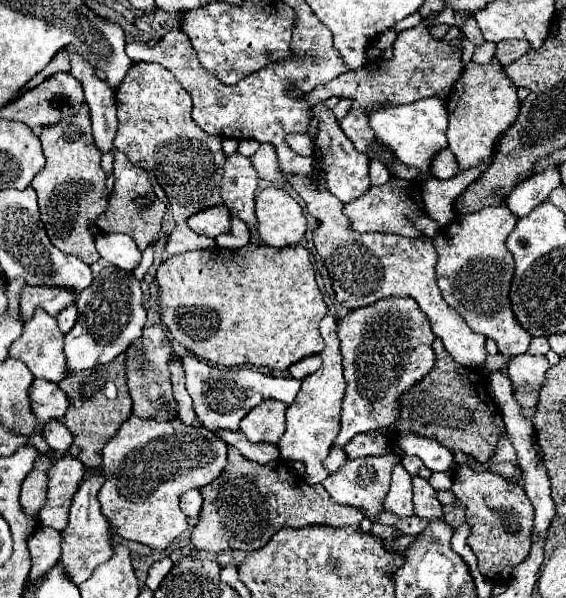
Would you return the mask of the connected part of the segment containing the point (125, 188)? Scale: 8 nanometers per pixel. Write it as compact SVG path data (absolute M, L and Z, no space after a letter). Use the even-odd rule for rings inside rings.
M114 149L112 153L114 153L114 189L112 189L112 195L108 199L108 209L102 217L98 217L96 225L102 233L126 233L126 235L130 235L136 241L138 249L144 251L160 235L166 205L156 197L146 171L132 165L130 159L124 153L120 153L118 149Z

